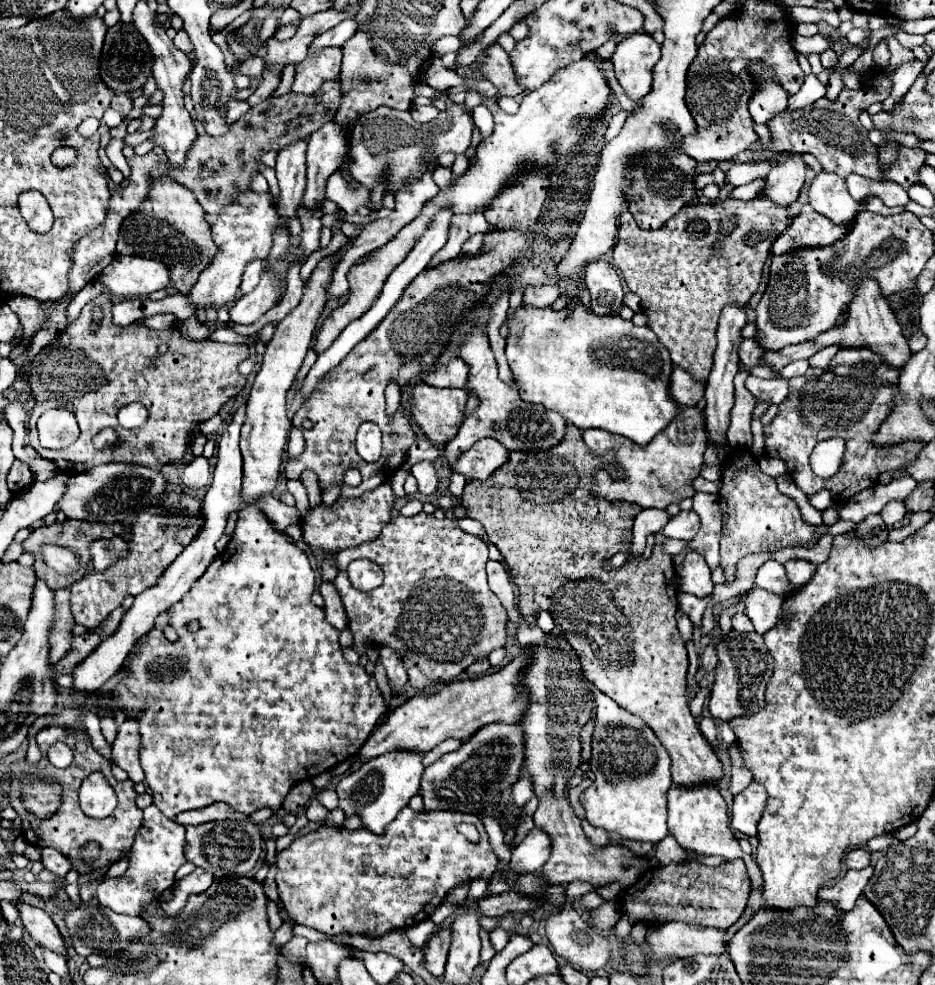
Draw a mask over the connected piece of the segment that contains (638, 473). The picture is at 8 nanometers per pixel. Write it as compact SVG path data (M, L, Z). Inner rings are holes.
M684 408L684 412L676 416L676 420L672 420L672 424L664 428L664 432L656 434L652 442L646 444L644 448L600 429L583 431L583 440L594 456L604 456L612 452L616 456L616 466L622 472L622 478L614 478L608 470L596 471L594 476L596 486L592 494L602 496L606 500L624 500L634 502L642 508L664 510L670 502L680 502L682 498L694 494L690 480L694 480L702 470L702 456L706 450L706 428L704 416L700 414L698 408ZM672 492L676 492L676 496Z

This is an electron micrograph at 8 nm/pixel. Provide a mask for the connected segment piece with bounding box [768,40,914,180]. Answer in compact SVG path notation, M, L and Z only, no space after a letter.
M898 40L896 46L890 44L890 64L888 68L880 70L870 84L864 84L860 90L848 90L844 88L836 100L818 100L814 104L808 104L804 110L796 112L782 112L772 122L768 122L768 128L772 130L774 140L774 152L810 152L818 158L824 170L834 172L842 178L846 178L850 172L856 172L860 176L866 176L870 180L878 180L878 156L876 146L868 142L868 130L862 128L858 114L860 110L866 110L872 102L882 102L890 94L890 82L886 80L886 74L900 66L902 62L908 62L914 58L912 50L904 48Z

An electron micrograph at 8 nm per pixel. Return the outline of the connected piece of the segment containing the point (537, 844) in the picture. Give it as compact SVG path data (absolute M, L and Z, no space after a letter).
M532 828L528 836L512 848L512 860L508 874L522 874L522 872L536 872L540 870L548 856L550 856L550 838L544 830Z

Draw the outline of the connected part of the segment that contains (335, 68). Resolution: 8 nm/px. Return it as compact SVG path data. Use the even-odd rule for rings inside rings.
M324 48L318 58L306 58L296 66L296 80L292 92L298 94L316 94L320 86L328 80L340 76L342 48Z

